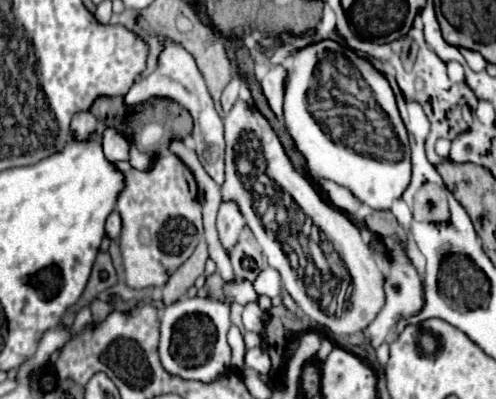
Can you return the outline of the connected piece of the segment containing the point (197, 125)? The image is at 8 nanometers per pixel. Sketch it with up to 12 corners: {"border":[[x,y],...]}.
{"border":[[164,41],[126,105],[170,97],[192,113],[196,155],[224,183],[224,127],[194,57]]}

